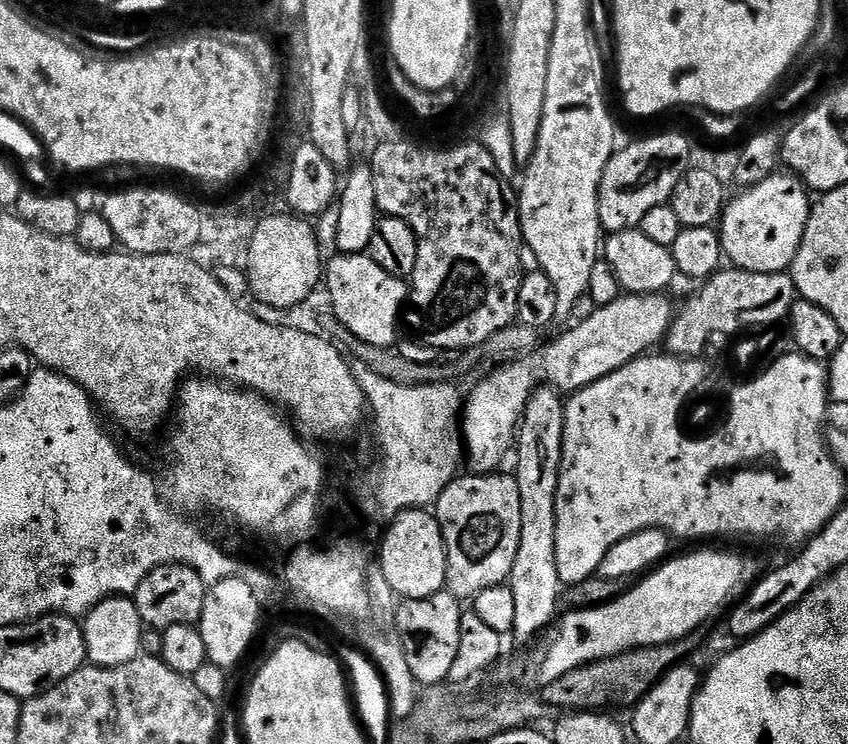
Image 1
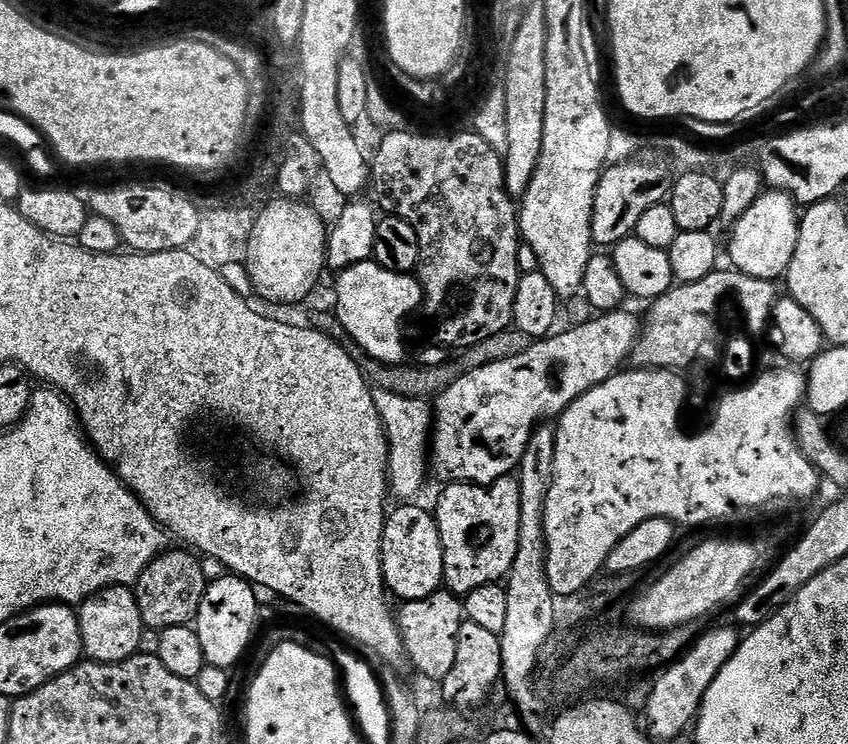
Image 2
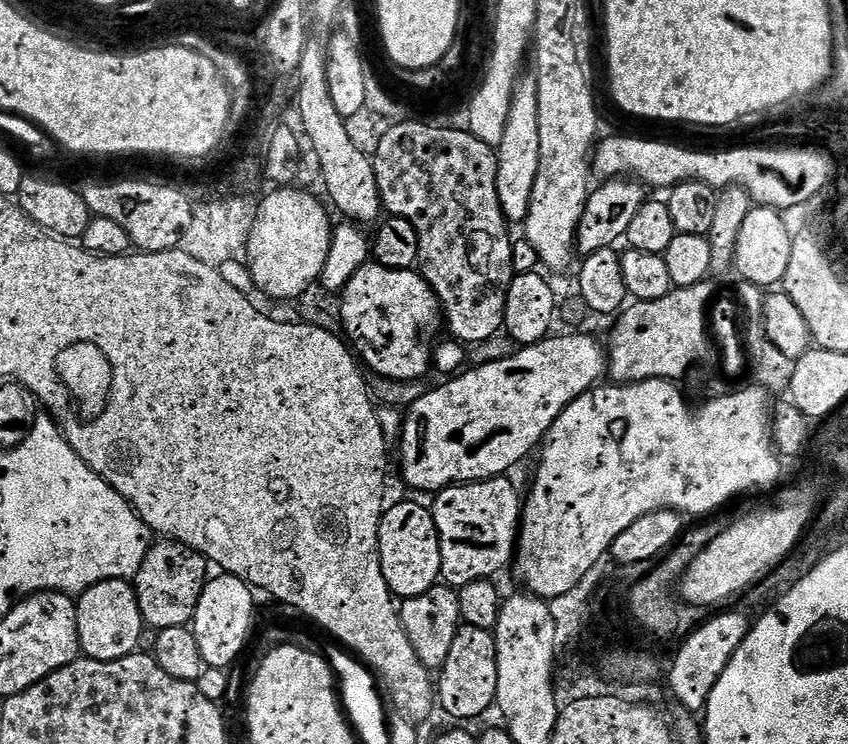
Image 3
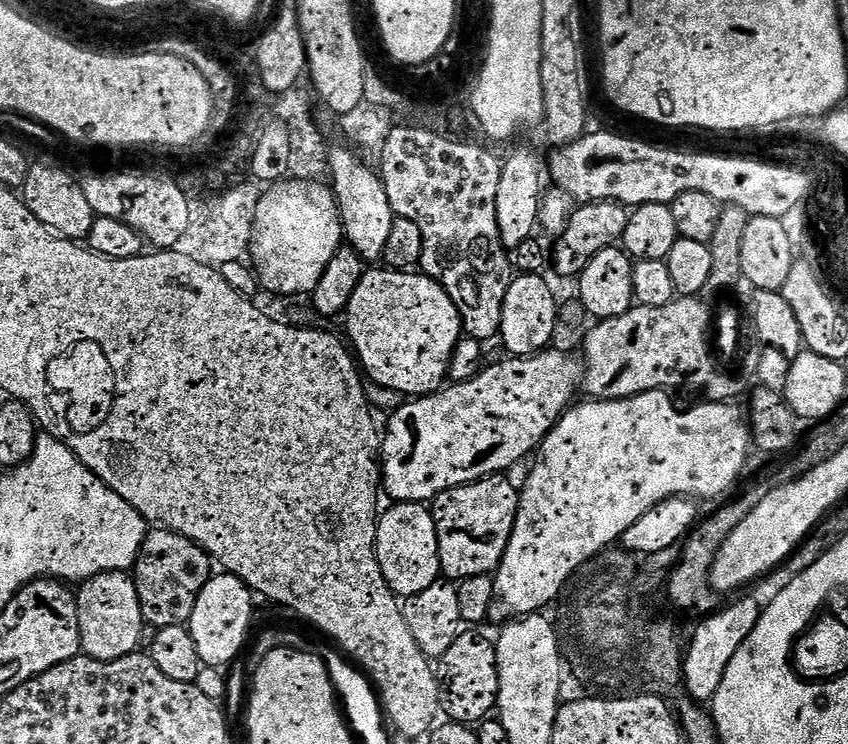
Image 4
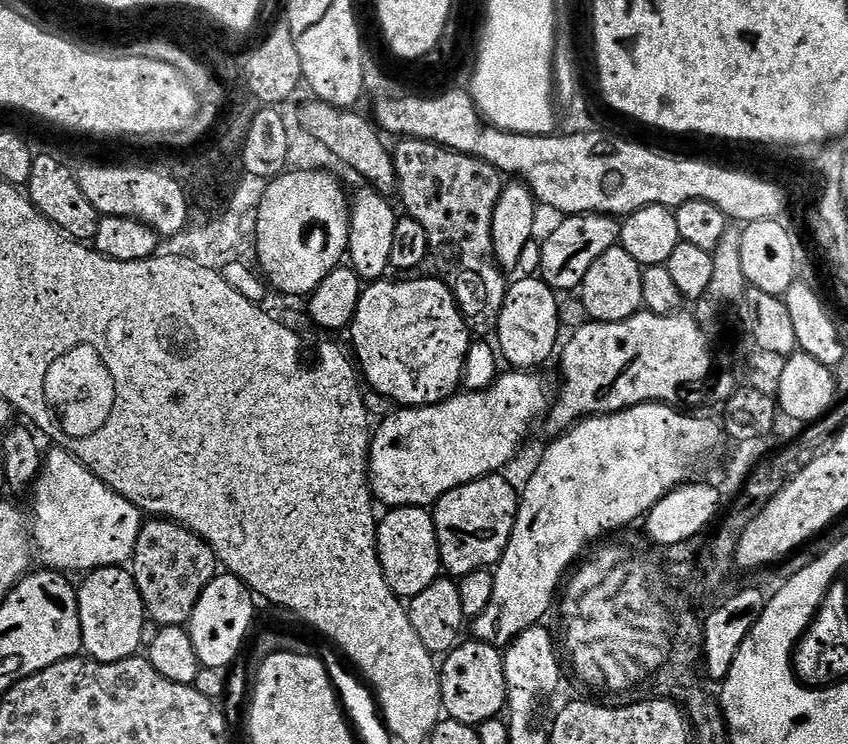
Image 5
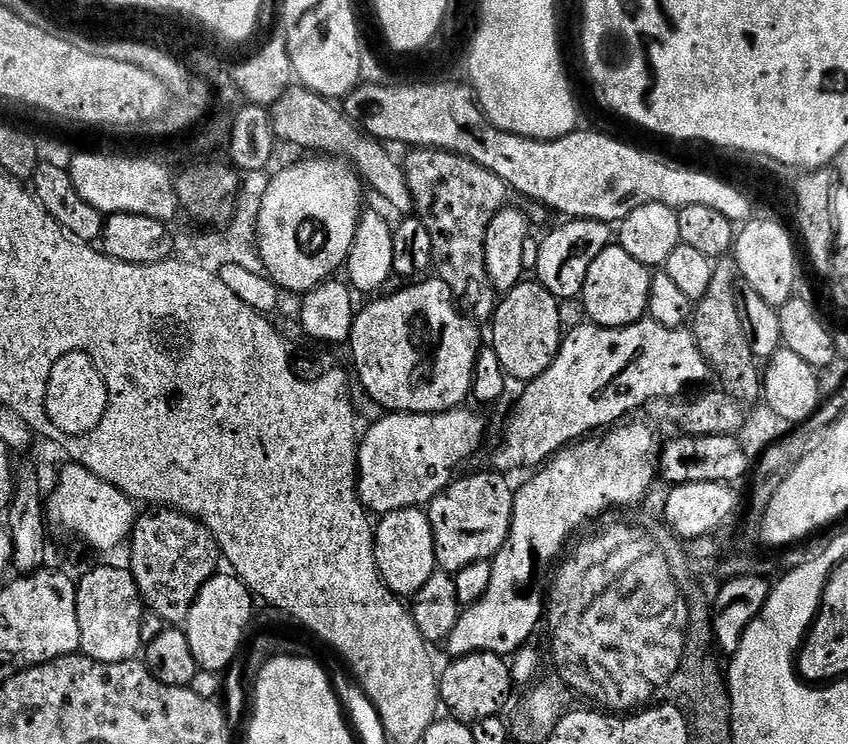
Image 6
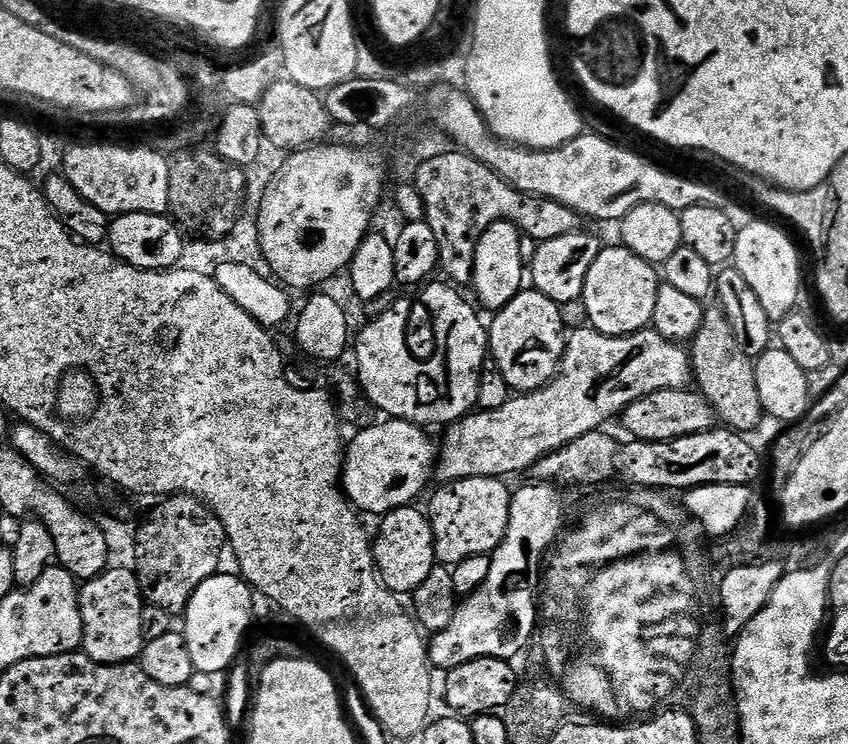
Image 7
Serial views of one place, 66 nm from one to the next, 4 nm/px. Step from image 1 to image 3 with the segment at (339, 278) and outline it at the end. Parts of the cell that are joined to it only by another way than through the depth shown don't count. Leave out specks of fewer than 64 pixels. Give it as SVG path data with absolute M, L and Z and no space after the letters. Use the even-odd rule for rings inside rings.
M375 262L363 264L350 278L339 300L343 331L371 371L396 380L427 377L440 328L442 332L442 305L419 271L394 270Z

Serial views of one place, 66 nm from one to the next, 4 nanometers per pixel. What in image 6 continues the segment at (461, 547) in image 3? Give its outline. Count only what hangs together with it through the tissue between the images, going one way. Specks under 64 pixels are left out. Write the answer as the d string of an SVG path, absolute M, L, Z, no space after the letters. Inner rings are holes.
M495 470L476 472L473 476L461 475L452 481L444 491L436 495L431 504L427 505L428 521L436 543L436 567L441 572L460 572L466 566L483 560L491 561L500 553L508 540L512 525L513 485L508 485L509 477Z

